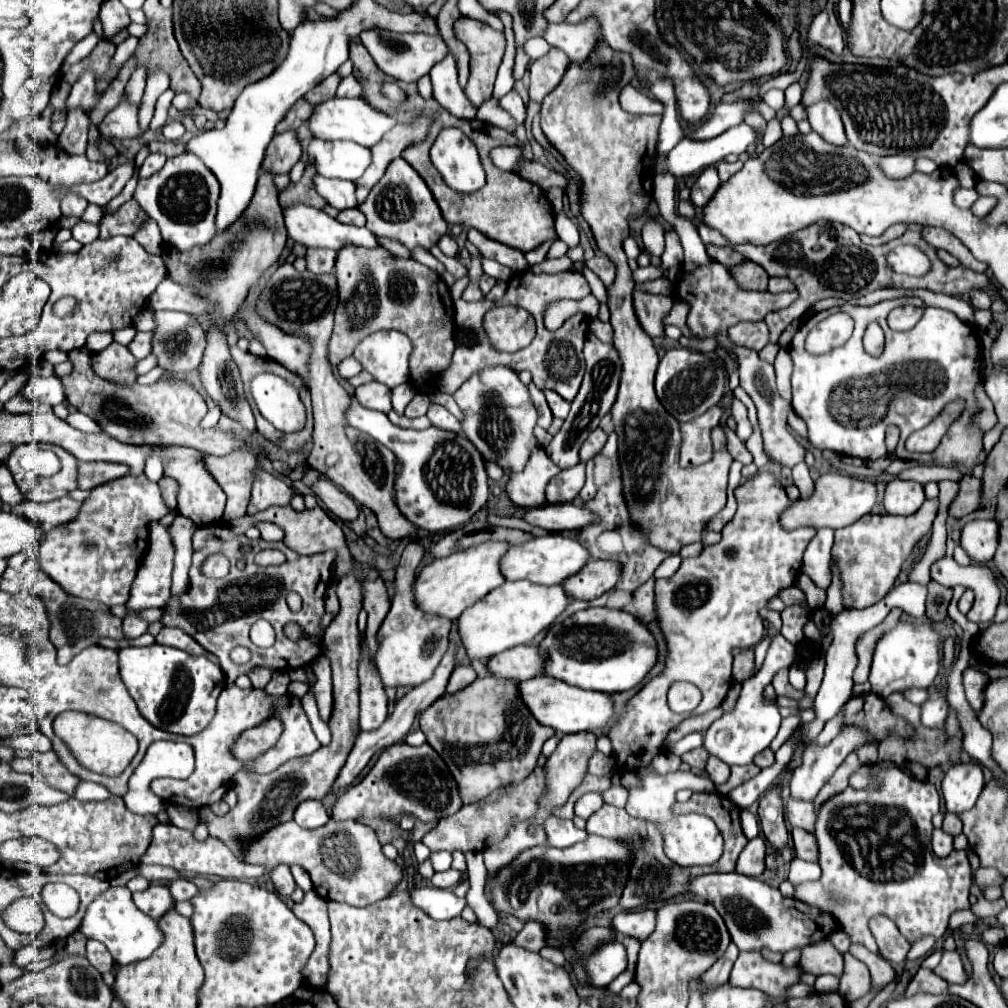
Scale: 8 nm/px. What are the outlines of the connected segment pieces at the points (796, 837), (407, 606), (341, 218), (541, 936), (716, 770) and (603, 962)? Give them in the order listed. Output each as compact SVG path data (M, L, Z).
M793 829L793 843L795 843L795 857L803 861L817 861L819 859L819 849L815 845L815 835L807 833L803 829Z
M411 539L401 555L401 563L397 567L397 579L395 579L395 597L391 601L391 609L387 617L383 619L383 625L377 631L377 641L379 649L375 653L375 665L381 673L383 685L385 687L415 687L431 673L437 669L439 661L443 659L443 653L447 653L449 645L449 631L451 631L451 621L445 617L421 613L415 607L413 601L413 581L415 581L415 571L425 555L425 547Z
M357 207L355 209L343 209L343 211L339 211L337 221L339 223L347 223L347 225L357 225L357 227L365 225L365 217L363 217L363 213Z
M537 921L527 923L515 937L513 941L515 945L527 949L527 951L535 951L539 953L545 945L547 945L547 933L543 933L543 925L539 925Z
M709 757L705 771L709 773L709 777L711 777L717 785L725 783L725 781L729 779L729 775L731 775L729 765L727 765L727 763L723 763L723 761L719 761L719 757Z
M611 941L607 945L603 945L595 957L591 955L585 961L585 969L591 977L591 985L595 987L603 987L609 985L619 973L623 973L627 969L627 953L621 941Z

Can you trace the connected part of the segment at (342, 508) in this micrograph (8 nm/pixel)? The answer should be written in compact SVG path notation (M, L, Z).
M317 479L311 485L311 489L325 503L325 507L333 515L339 515L341 521L353 521L353 519L357 519L357 515L359 515L357 503L347 493L343 493L337 485L331 485L331 481Z

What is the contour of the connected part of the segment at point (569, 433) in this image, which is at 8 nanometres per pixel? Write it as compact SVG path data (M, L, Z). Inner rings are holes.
M589 335L585 341L585 363L587 363L587 371L583 377L583 385L577 393L577 397L571 403L571 413L565 419L561 431L553 437L553 441L547 445L547 455L549 459L559 465L561 469L569 469L571 465L579 463L579 449L581 443L587 439L587 435L599 427L601 417L605 417L609 413L609 409L615 403L617 397L617 389L619 389L619 377L621 377L621 359L617 349L611 343L603 343L599 341L595 335Z

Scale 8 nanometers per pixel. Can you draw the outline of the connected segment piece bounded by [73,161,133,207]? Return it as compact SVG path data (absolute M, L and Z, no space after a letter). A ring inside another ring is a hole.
M127 161L127 163L119 165L117 169L109 171L101 181L73 187L73 193L83 195L89 203L95 203L95 205L103 207L103 205L107 205L115 195L121 193L121 189L123 189L125 183L131 179L131 175L133 175L133 163Z

